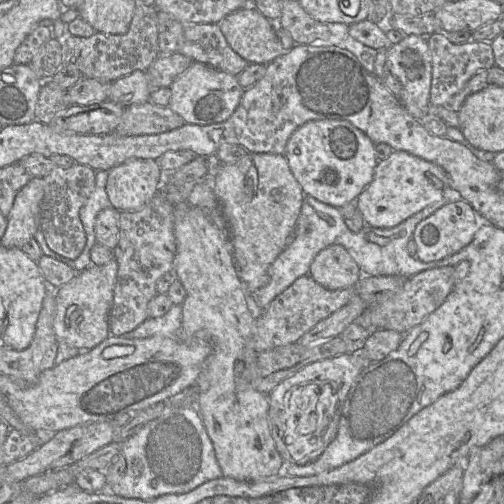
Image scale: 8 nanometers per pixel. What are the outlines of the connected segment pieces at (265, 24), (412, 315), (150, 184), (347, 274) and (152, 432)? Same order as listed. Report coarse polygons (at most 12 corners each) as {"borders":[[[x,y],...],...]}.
{"borders":[[[252,4],[219,26],[248,63],[269,64],[285,52],[277,23]],[[455,267],[405,278],[356,323],[406,334],[455,286]],[[153,159],[108,171],[106,192],[118,211],[144,207],[163,184]],[[337,244],[316,255],[308,275],[329,290],[364,276]],[[197,408],[122,443],[115,495],[186,494],[223,476]]]}

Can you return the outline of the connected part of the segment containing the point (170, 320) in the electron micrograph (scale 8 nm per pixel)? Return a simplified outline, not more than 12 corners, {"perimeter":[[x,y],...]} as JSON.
{"perimeter":[[182,304],[148,318],[126,338],[177,337]]}

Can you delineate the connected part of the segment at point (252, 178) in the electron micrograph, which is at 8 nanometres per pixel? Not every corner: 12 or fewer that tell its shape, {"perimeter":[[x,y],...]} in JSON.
{"perimeter":[[284,154],[214,179],[238,275],[269,281],[304,192]]}

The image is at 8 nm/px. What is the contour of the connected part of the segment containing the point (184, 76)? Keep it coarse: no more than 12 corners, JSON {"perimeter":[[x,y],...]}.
{"perimeter":[[193,62],[169,87],[187,124],[226,121],[237,76]]}

